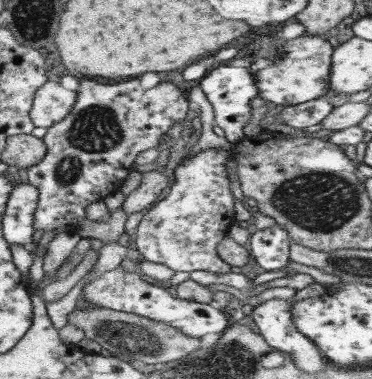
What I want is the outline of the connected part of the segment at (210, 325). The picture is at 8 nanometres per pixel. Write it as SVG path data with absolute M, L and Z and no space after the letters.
M124 266L106 271L87 284L82 291L89 306L99 306L132 314L139 314L151 320L169 324L188 336L202 338L212 332L224 332L232 324L232 320L223 309L216 309L210 304L200 301L180 300L174 298L166 288L144 282L136 272L126 272Z

